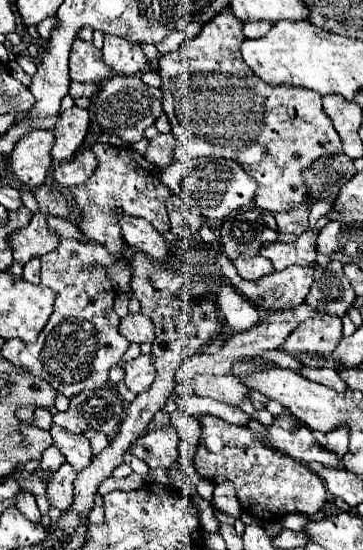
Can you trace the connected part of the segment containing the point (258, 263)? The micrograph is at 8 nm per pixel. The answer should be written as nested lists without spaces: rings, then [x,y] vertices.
[[[236,258],[234,266],[244,280],[258,280],[258,278],[274,272],[272,262],[266,258]]]

